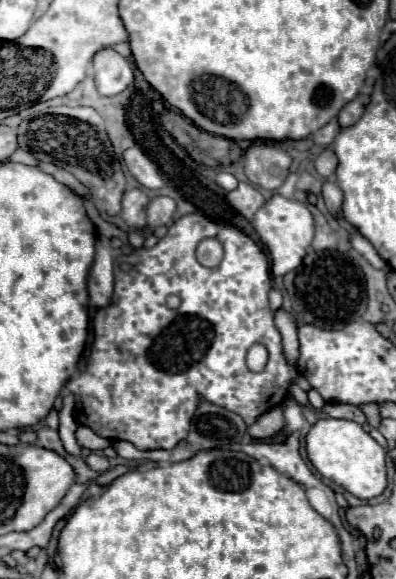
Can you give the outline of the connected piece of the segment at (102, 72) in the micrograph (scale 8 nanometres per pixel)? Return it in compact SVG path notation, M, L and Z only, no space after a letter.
M104 48L94 56L94 72L102 96L120 94L134 80L132 64L112 48Z

